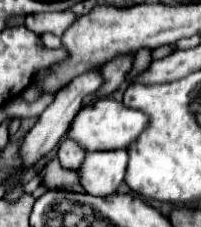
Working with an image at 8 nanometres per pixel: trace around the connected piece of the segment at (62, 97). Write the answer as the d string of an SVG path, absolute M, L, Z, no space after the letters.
M94 70L92 74L82 74L82 76L74 78L64 90L60 90L60 92L56 94L56 100L40 114L38 122L36 122L34 128L28 132L28 136L26 136L24 144L22 144L22 162L24 162L24 166L34 164L38 158L42 158L44 154L48 154L48 152L64 138L66 130L70 128L70 122L74 120L74 116L76 116L76 114L80 112L80 108L82 108L82 98L84 98L86 94L92 94L92 92L98 88L98 84L102 84L102 78L98 78L98 70Z

